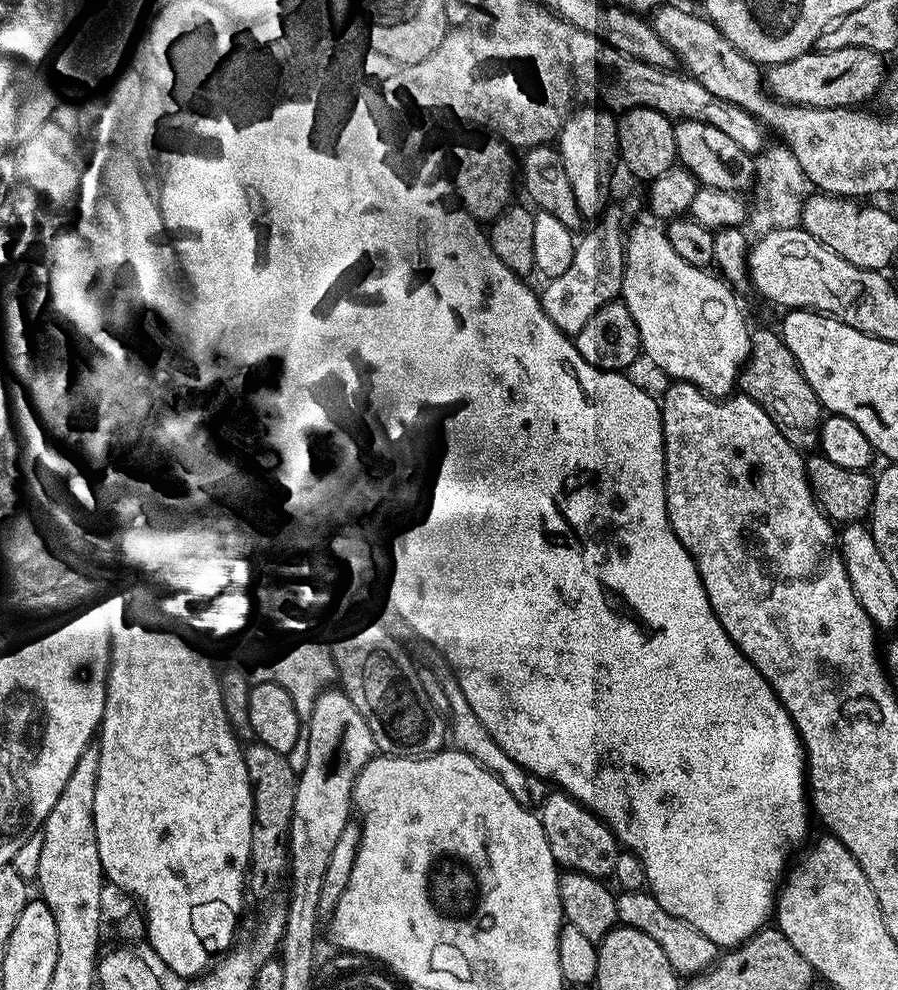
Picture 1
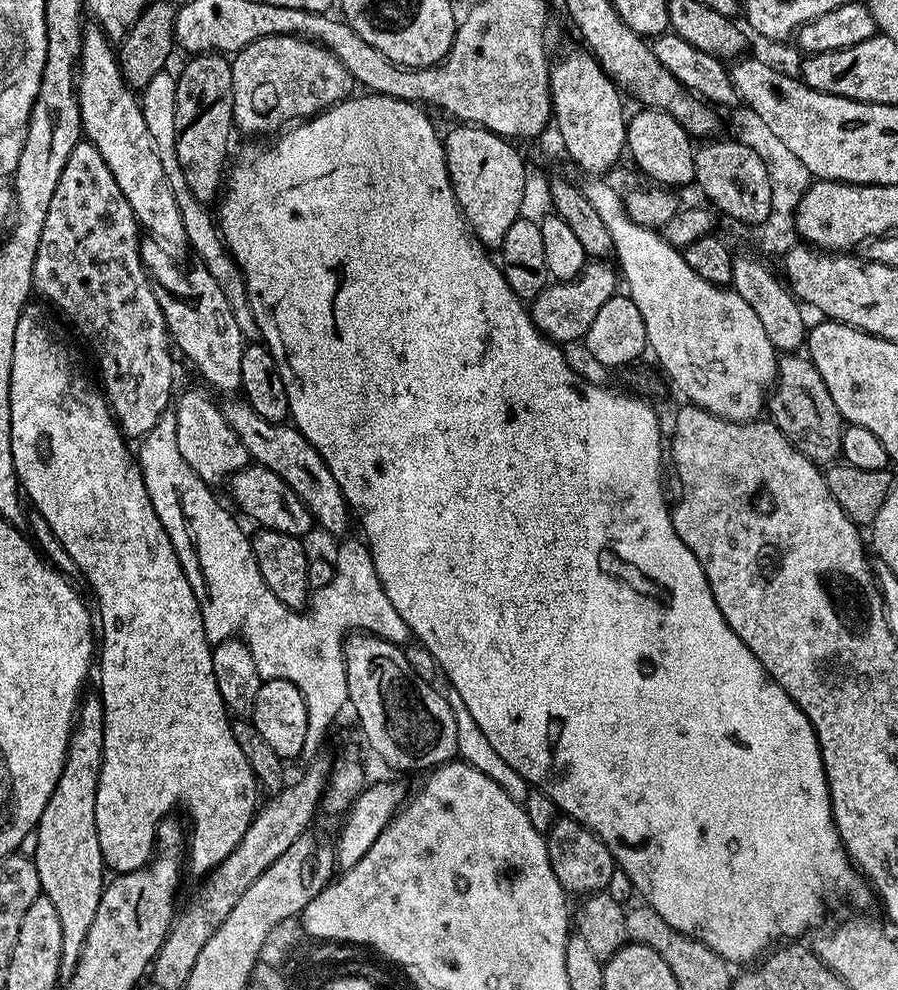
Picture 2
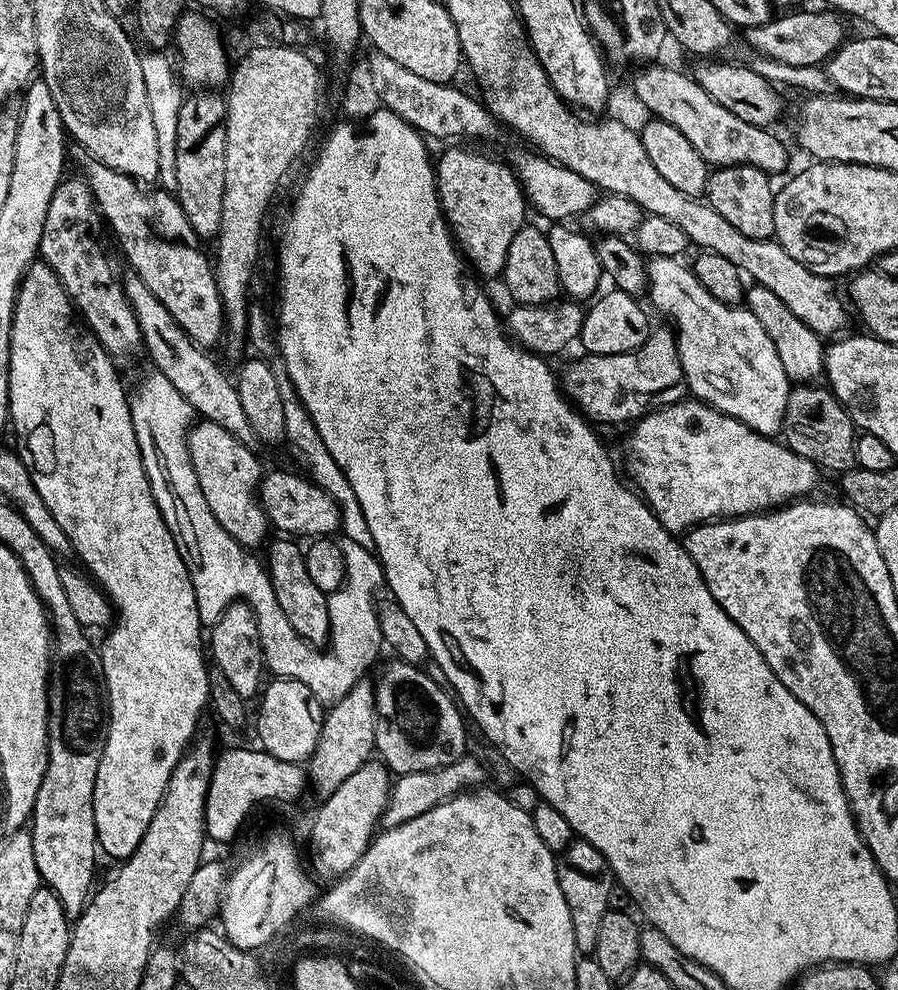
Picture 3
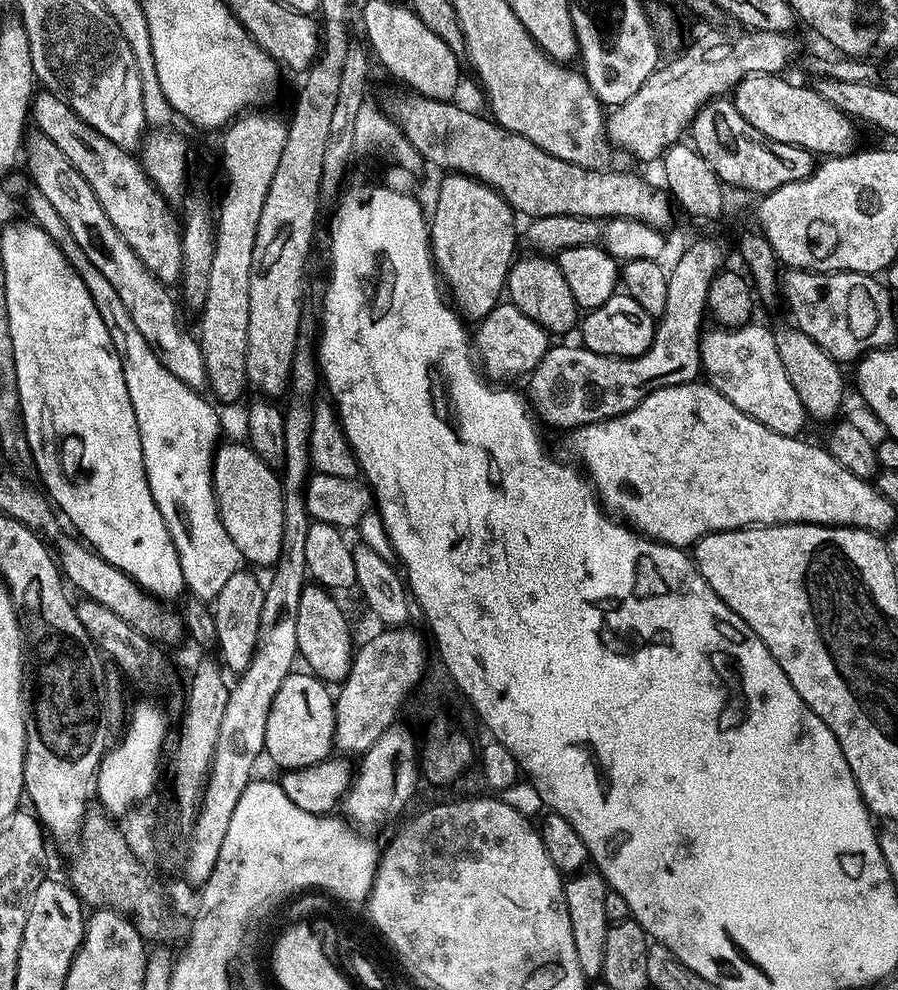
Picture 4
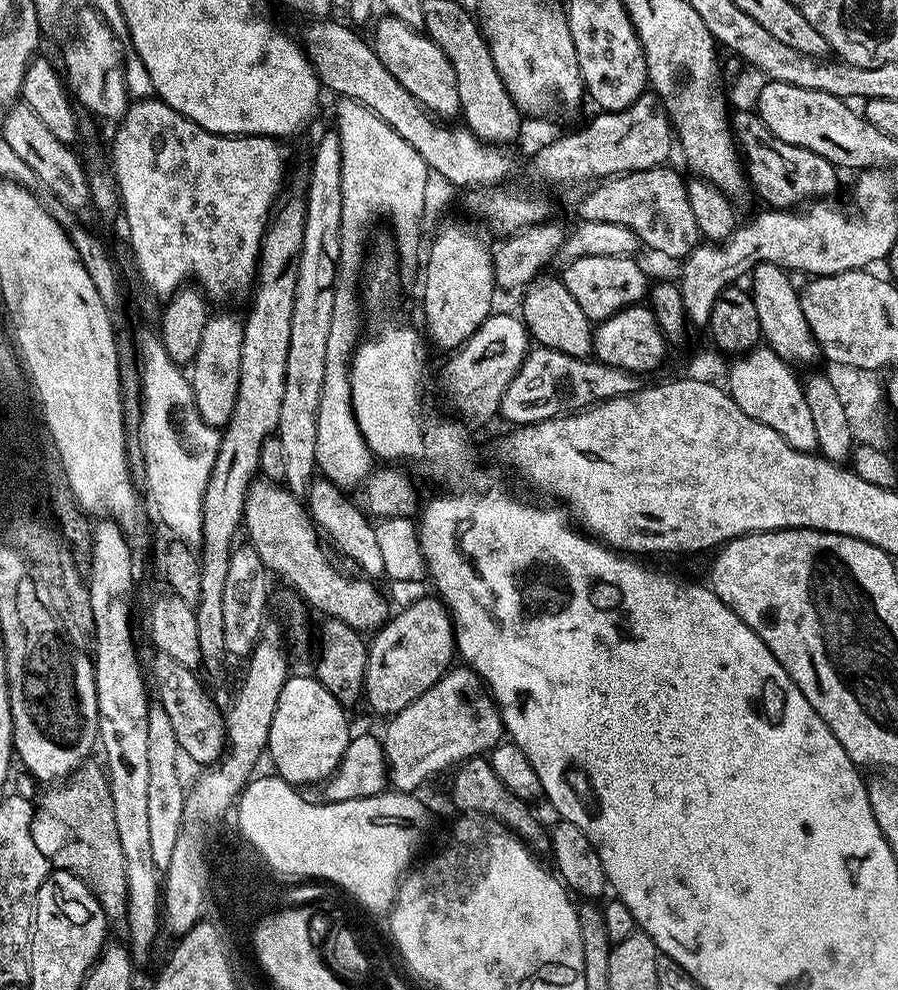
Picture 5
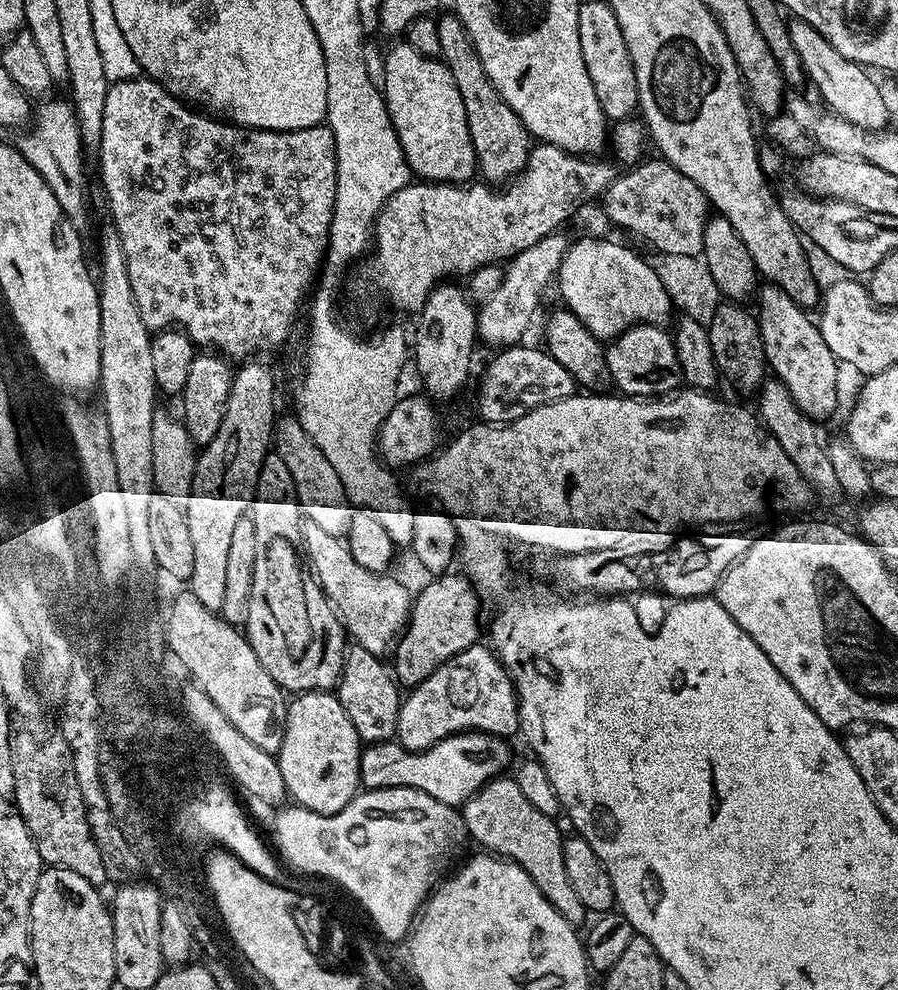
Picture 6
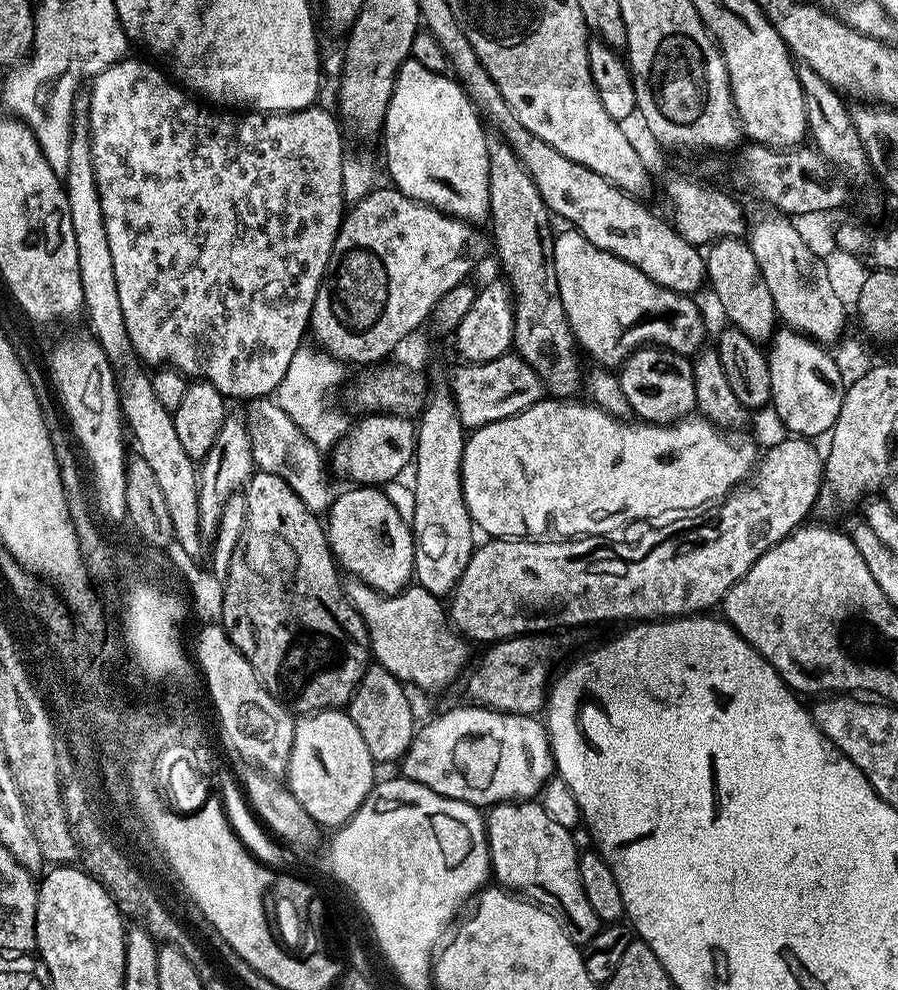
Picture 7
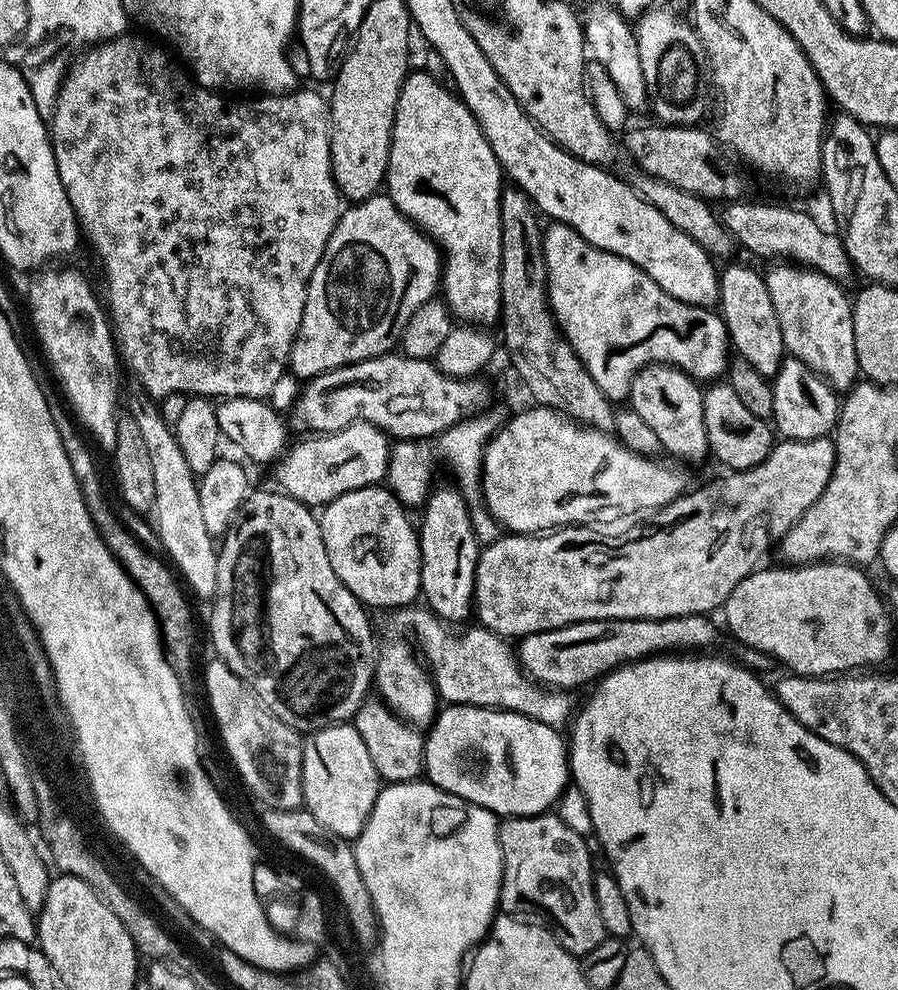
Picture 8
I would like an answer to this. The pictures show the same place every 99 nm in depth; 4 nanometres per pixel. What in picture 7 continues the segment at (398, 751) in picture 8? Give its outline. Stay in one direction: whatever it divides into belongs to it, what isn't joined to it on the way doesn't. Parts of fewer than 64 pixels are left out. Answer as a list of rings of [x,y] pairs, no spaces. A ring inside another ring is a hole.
[[[369,663],[362,674],[354,694],[346,705],[350,722],[358,726],[358,734],[362,734],[362,742],[366,742],[366,750],[370,750],[373,761],[377,765],[392,764],[403,760],[410,742],[416,736],[418,719],[412,713],[412,704],[408,701],[405,685],[400,683],[390,670],[380,664]]]

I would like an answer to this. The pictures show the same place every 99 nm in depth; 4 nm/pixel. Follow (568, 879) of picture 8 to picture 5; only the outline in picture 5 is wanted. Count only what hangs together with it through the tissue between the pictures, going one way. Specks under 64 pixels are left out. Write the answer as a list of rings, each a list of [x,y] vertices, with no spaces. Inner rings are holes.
[[[472,756],[469,760],[455,765],[452,774],[452,800],[461,808],[459,810],[461,813],[479,814],[491,818],[503,824],[507,831],[519,836],[533,849],[544,850],[549,847],[549,833],[546,828],[536,821],[535,814],[528,809],[529,805],[511,793],[499,780],[488,758]]]

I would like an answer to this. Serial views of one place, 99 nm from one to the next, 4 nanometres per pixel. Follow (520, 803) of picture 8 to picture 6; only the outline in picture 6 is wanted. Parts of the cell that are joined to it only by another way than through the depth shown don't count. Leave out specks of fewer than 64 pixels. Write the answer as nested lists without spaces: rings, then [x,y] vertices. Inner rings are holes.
[[[459,732],[447,736],[424,752],[412,752],[398,742],[370,744],[360,754],[360,783],[369,788],[413,788],[438,798],[438,802],[462,806],[483,784],[489,784],[512,760],[509,741],[485,732]]]

